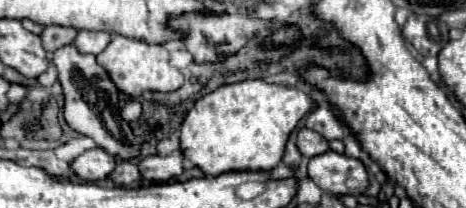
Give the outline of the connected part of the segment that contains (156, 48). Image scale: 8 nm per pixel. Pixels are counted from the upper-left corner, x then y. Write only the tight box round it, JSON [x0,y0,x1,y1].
[97,36,185,98]

